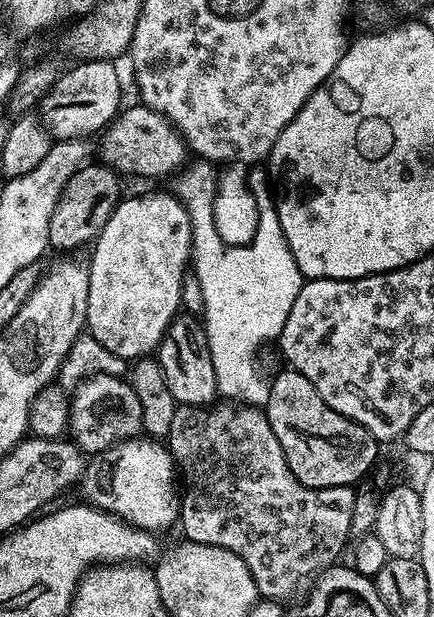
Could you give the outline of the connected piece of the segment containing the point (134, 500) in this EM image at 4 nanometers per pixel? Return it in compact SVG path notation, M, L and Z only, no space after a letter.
M137 437L101 451L91 464L82 487L88 490L87 502L102 511L124 519L132 527L159 532L179 518L176 466L167 448L151 437Z

